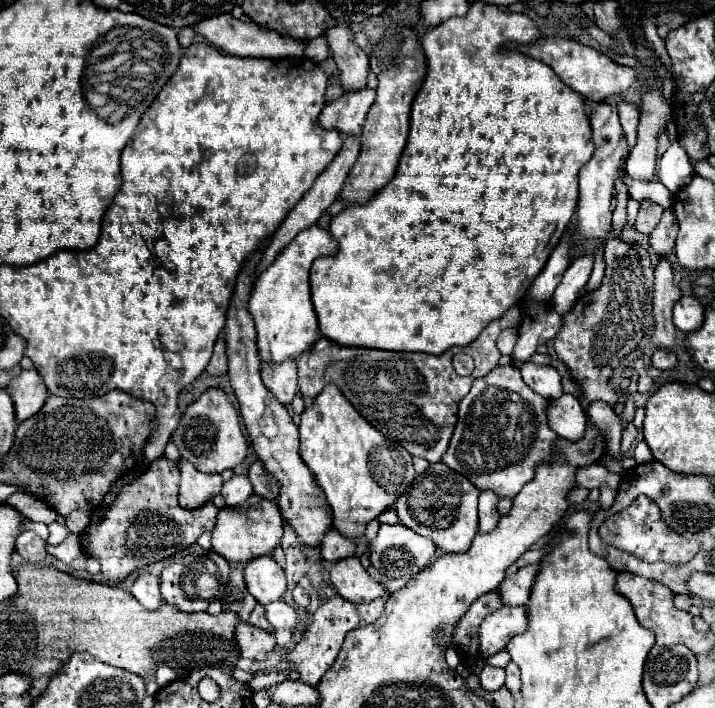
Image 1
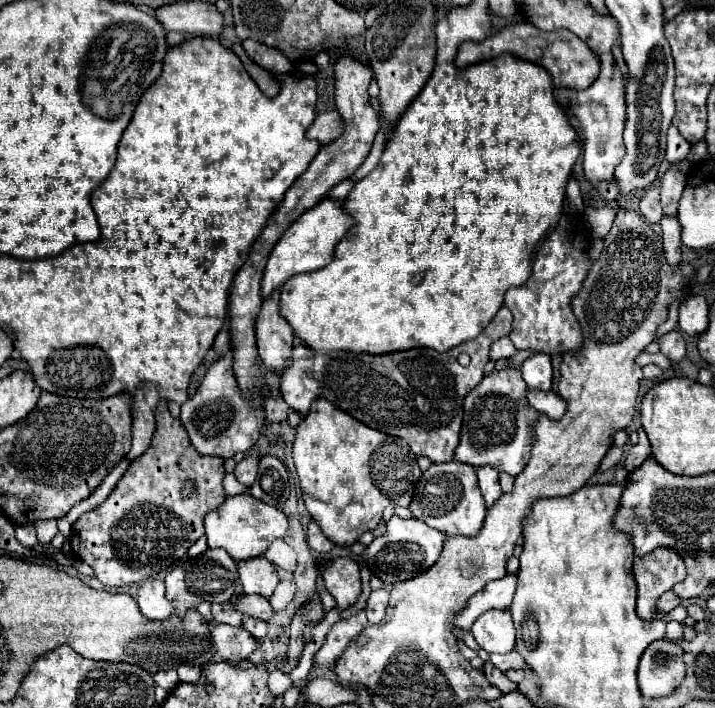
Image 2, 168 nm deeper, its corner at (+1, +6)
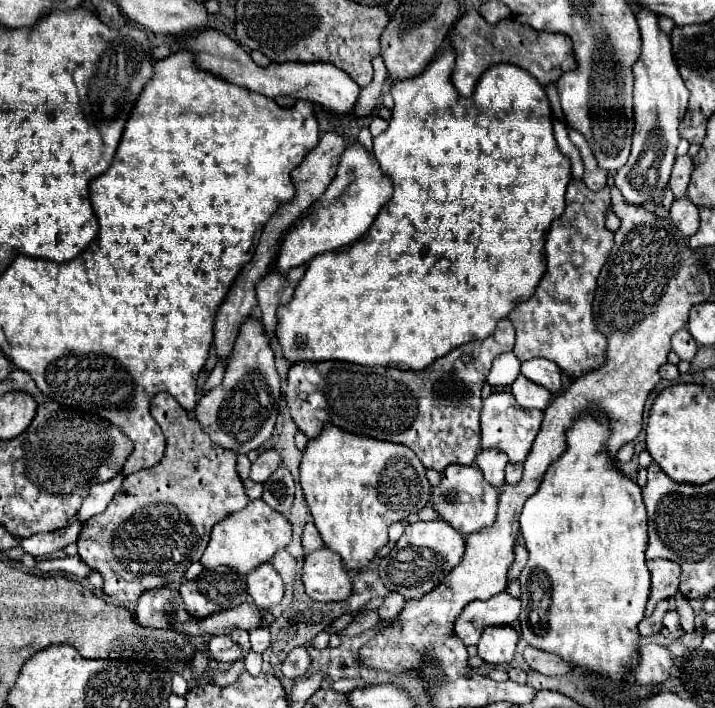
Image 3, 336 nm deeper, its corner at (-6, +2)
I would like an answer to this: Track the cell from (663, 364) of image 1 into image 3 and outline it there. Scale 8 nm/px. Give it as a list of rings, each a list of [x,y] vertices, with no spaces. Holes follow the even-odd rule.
[[[687,329],[677,331],[671,339],[671,345],[673,345],[673,351],[679,355],[679,359],[683,361],[691,361],[697,353],[697,343],[693,341],[693,337],[689,337]]]

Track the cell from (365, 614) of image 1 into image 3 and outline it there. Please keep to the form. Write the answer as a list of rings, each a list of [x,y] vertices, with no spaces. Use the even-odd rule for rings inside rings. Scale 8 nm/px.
[[[389,593],[389,595],[385,597],[385,601],[383,601],[383,605],[381,605],[377,611],[379,611],[379,615],[381,615],[383,621],[393,621],[393,619],[401,613],[403,605],[405,605],[405,597],[403,597],[403,595],[399,595],[399,593]]]

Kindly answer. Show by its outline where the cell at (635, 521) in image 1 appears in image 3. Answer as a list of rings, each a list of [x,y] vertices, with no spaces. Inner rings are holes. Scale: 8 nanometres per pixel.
[[[667,559],[647,561],[647,567],[651,571],[651,595],[647,601],[645,615],[649,617],[661,599],[669,599],[677,593],[681,569],[679,569],[679,565],[675,565],[673,561],[667,561]]]

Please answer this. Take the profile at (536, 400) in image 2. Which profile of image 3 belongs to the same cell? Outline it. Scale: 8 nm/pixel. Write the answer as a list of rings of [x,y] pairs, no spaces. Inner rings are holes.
[[[519,375],[513,385],[511,385],[511,393],[515,395],[517,403],[525,409],[545,409],[551,401],[551,393],[547,389],[541,389],[537,383],[529,381],[527,377]]]

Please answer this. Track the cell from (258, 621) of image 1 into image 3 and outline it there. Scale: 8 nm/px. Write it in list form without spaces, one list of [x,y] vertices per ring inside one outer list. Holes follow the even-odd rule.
[[[261,627],[261,629],[251,629],[249,631],[251,635],[251,651],[257,651],[257,653],[263,653],[267,647],[269,647],[269,639],[271,639],[271,633],[267,627]]]

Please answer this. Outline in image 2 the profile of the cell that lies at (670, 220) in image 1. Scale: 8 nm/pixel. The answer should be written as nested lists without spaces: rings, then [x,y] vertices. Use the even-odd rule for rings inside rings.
[[[668,169],[662,177],[662,209],[664,209],[664,217],[676,217],[678,213],[678,201],[680,195],[684,191],[686,185],[686,177],[674,169]]]

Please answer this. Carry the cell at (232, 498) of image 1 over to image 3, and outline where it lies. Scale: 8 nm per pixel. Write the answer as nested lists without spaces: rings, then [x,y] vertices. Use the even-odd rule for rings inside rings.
[[[275,449],[263,451],[251,467],[251,479],[257,483],[263,483],[269,479],[269,475],[273,475],[277,471],[279,465],[281,465],[281,455]]]

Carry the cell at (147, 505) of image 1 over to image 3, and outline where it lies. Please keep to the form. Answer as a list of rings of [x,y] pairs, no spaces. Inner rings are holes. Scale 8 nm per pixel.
[[[157,393],[151,399],[151,415],[167,437],[163,461],[151,469],[141,469],[125,477],[121,491],[115,493],[103,513],[83,523],[77,539],[79,557],[93,571],[101,573],[105,581],[103,591],[115,603],[137,601],[139,595],[147,589],[179,585],[185,579],[189,565],[201,559],[213,525],[249,503],[249,497],[245,495],[243,483],[235,469],[237,453],[221,449],[221,445],[213,445],[209,435],[201,429],[199,421],[189,419],[187,411],[169,393]]]

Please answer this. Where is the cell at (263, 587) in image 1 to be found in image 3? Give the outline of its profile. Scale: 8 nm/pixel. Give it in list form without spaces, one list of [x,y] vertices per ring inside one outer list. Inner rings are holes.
[[[263,563],[247,575],[247,589],[259,609],[279,605],[283,599],[283,579],[271,563]]]

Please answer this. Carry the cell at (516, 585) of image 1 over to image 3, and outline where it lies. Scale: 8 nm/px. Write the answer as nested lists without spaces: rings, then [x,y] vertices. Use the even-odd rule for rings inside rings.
[[[507,591],[495,595],[487,601],[471,601],[465,605],[461,615],[455,621],[455,635],[463,639],[465,645],[477,645],[483,629],[511,625],[517,621],[521,611],[519,599],[511,597]]]

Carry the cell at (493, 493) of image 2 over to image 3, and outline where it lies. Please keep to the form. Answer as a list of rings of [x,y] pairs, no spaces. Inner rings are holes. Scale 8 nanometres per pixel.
[[[485,449],[479,451],[477,455],[477,465],[485,475],[485,481],[495,485],[495,487],[503,487],[505,485],[505,465],[507,465],[507,457],[505,453],[497,451],[497,449]]]

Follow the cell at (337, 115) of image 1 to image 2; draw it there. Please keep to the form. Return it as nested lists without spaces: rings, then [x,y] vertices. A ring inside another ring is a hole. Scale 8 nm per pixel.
[[[332,109],[332,111],[322,111],[316,115],[306,137],[326,145],[328,141],[334,141],[340,133],[342,133],[342,115],[336,109]]]

